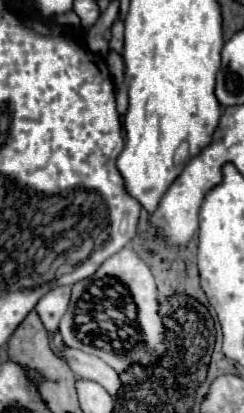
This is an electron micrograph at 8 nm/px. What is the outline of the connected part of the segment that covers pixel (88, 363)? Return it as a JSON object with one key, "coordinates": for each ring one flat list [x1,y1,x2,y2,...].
{"coordinates":[[67,349,63,355,77,377,85,377,87,381,97,381,113,397,117,395,117,389,121,389,123,381,119,379,119,375,99,357,83,353,79,349]]}

